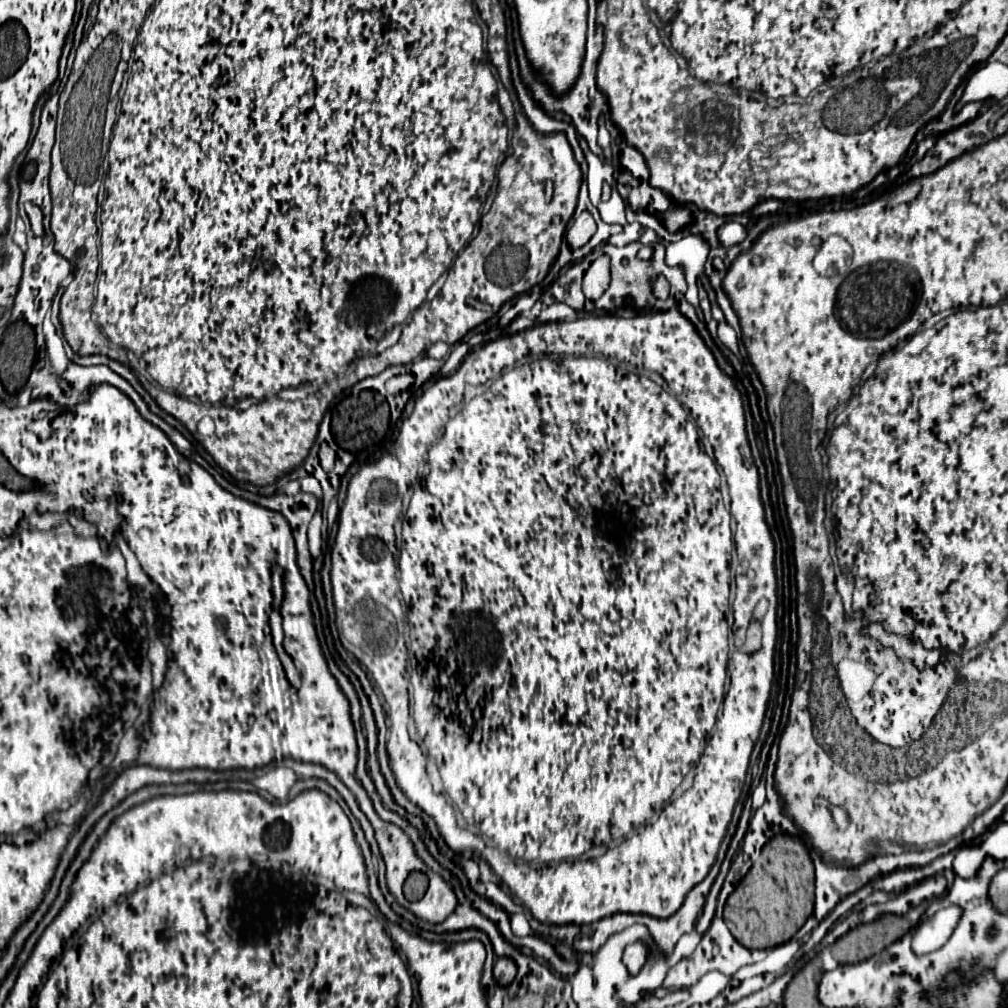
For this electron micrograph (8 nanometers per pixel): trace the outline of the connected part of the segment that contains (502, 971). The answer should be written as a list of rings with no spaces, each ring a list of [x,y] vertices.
[[[501,957],[501,959],[497,959],[497,963],[493,967],[493,975],[495,975],[499,985],[507,987],[515,979],[515,975],[517,975],[517,965],[509,957]]]

